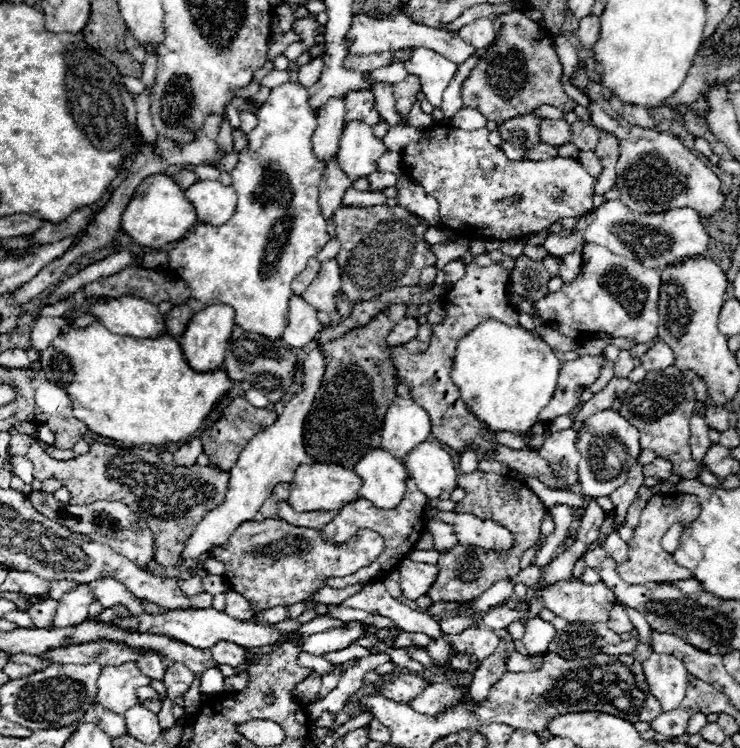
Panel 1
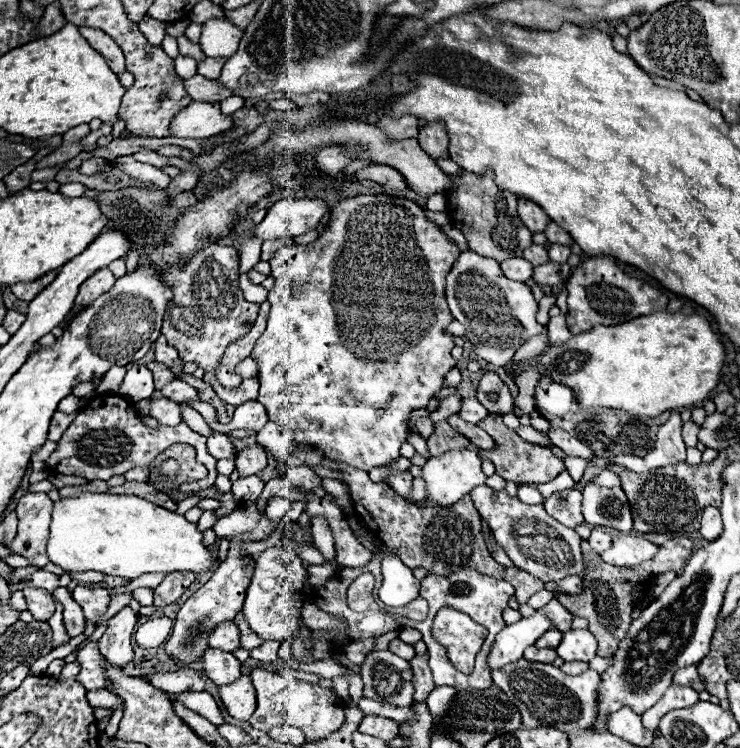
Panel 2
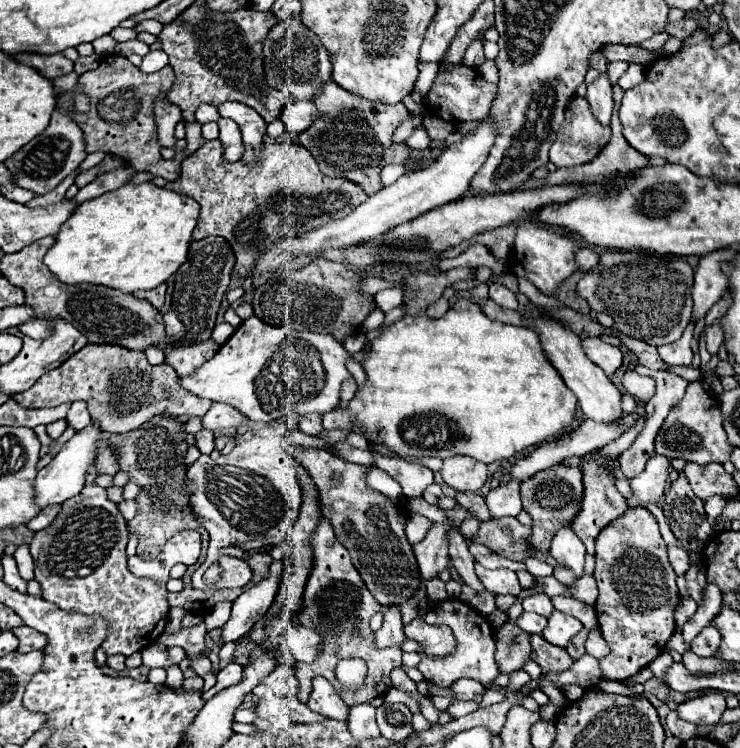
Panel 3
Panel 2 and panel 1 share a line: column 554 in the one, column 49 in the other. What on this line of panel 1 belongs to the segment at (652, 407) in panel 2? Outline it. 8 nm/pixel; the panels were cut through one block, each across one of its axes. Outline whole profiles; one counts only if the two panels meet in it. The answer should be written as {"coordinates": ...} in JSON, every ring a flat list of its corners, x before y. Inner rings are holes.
{"coordinates":[[90,324,86,328,76,328,56,336,48,348,40,350,38,362,46,372,48,382,64,388,70,394,70,400,76,408,74,412,78,412,78,408,82,410,82,414,74,414,74,418,84,422,88,430,98,436,132,444,162,446,194,438,212,408,232,388,226,370,196,374,182,358,180,344,170,334,164,334,158,340,140,340,112,334,104,324]]}

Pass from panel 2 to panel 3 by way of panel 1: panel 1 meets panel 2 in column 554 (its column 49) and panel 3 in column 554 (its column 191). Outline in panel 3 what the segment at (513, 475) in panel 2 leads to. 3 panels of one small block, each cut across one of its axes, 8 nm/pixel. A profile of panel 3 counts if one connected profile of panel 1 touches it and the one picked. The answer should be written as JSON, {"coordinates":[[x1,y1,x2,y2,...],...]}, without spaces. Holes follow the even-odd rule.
{"coordinates":[[552,466,548,470,542,470,534,474,532,478,524,480,520,484,520,496,522,496,522,510,528,512,534,520,532,534,528,538,530,546,538,552,548,552,550,542,554,534,562,526,570,526,576,514,582,508,582,496,584,496,584,484,582,484,582,470,570,468,570,466]]}

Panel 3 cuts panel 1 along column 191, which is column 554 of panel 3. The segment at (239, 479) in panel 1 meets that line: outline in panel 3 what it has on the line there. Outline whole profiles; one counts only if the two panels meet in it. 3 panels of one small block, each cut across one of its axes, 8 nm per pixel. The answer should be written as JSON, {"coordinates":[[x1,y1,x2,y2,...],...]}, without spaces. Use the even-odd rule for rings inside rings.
{"coordinates":[[562,528,554,534,550,554,558,560,558,564,570,568,574,572,574,578,584,576,586,550,580,538,572,532,572,528]]}

